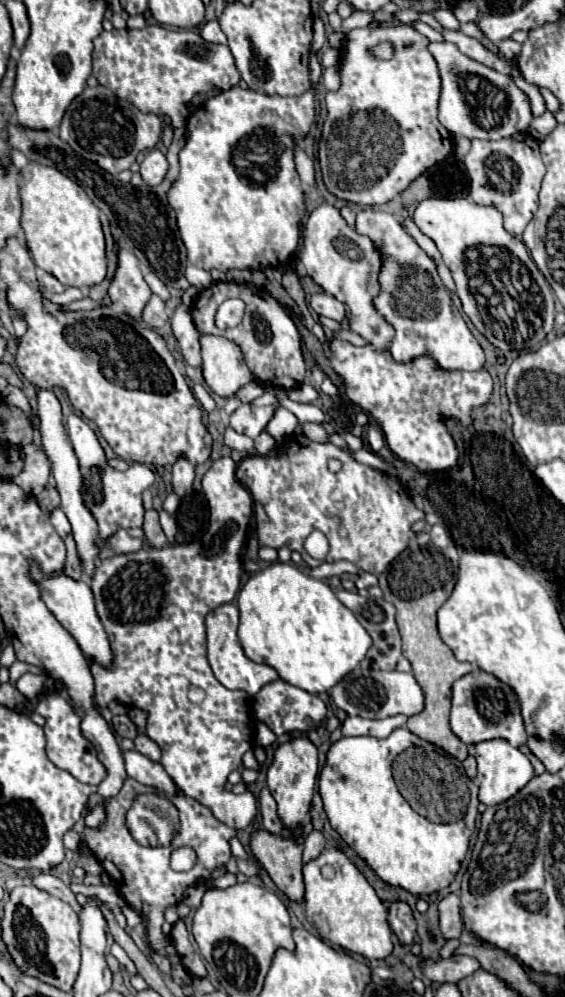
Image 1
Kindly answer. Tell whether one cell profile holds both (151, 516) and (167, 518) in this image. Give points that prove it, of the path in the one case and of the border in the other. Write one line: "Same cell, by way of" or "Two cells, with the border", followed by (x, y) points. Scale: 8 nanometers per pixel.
Two cells, with the border (159, 509), (160, 524), (163, 528), (163, 531), (165, 532), (168, 542)

